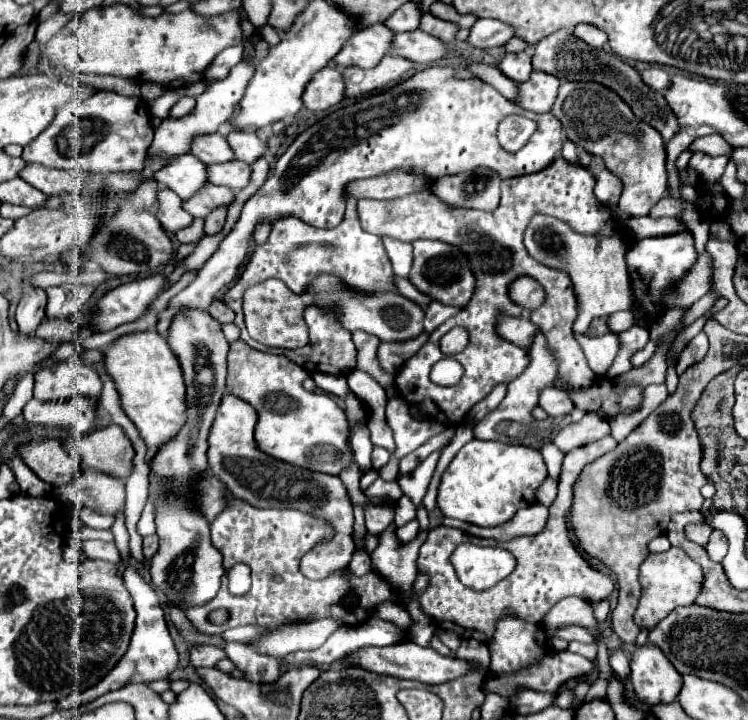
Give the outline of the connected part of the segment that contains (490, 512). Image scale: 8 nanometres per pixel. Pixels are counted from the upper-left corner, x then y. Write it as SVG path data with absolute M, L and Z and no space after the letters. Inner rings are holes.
M472 440L460 448L460 452L454 456L446 472L442 474L440 486L438 486L438 508L446 518L458 518L470 524L478 526L496 526L512 518L512 514L526 506L532 504L534 500L534 490L540 486L540 482L546 478L546 464L536 448L530 446L510 446L504 442L494 442L494 440Z

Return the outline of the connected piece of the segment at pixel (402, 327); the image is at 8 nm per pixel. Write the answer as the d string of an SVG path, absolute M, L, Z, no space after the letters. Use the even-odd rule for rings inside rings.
M316 278L316 282L312 282L312 290L304 292L302 298L308 304L324 302L324 306L336 306L336 310L340 310L340 322L344 322L344 328L350 332L364 330L378 336L382 342L406 342L424 332L424 312L402 294L356 294L344 290L336 278Z

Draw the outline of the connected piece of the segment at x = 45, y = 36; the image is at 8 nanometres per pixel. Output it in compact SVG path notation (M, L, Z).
M56 12L54 16L50 16L46 22L40 22L38 24L38 30L36 30L36 38L38 42L48 42L66 22L72 20L72 14L64 14L64 12Z

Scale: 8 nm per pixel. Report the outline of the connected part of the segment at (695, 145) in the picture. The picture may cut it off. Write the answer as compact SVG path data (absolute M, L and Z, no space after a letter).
M710 134L710 136L702 136L702 138L696 138L692 144L690 144L690 150L692 152L704 152L704 154L725 154L729 160L732 160L732 150L726 140L718 134Z

